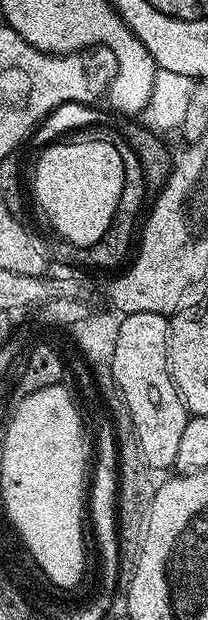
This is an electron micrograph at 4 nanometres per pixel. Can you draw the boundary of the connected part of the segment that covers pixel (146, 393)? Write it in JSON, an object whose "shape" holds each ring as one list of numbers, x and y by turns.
{"shape":[[131,313,124,316,116,338,115,356,115,381,122,387,122,395,130,410,131,420,134,421,135,432,138,433,140,448,143,449,147,465,154,472,161,473,164,467,172,468,176,464,179,441,183,438,183,429,190,418,169,372,169,319,159,313]]}

